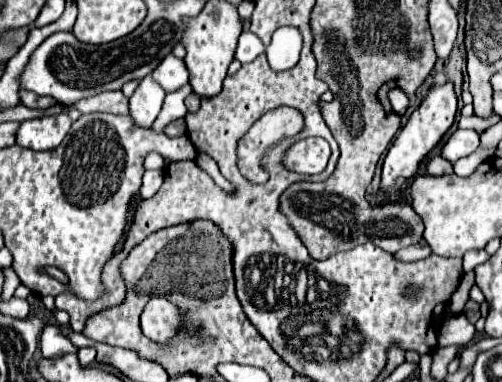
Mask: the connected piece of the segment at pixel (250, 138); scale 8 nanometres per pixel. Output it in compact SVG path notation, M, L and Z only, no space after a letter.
M284 106L264 114L238 142L238 168L242 176L252 184L264 184L268 180L268 172L260 168L264 150L286 136L298 134L302 126L302 114L294 108Z

